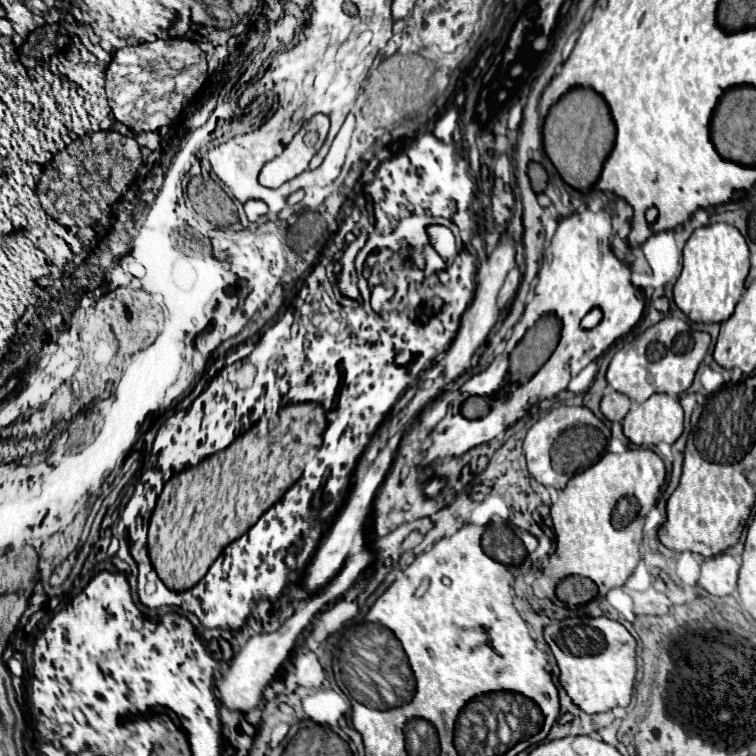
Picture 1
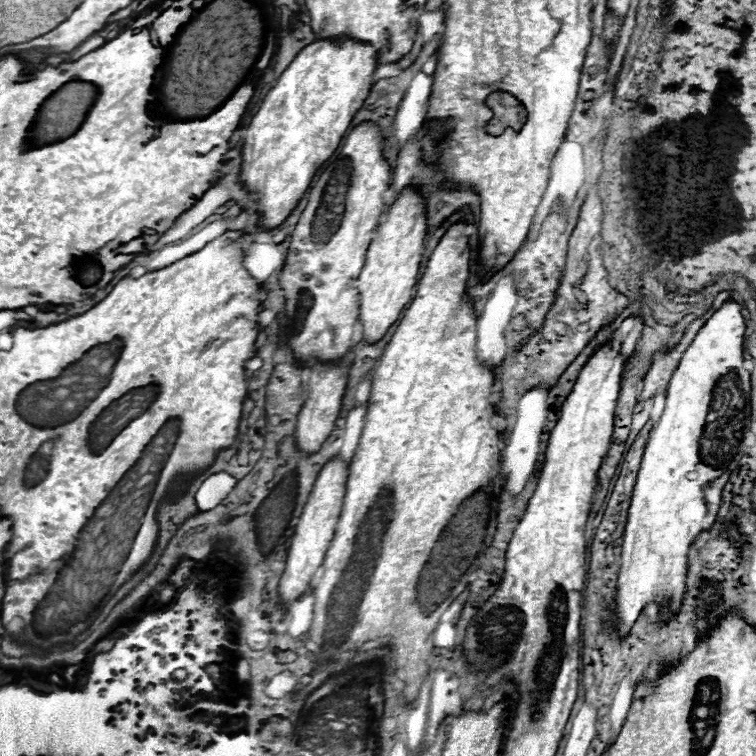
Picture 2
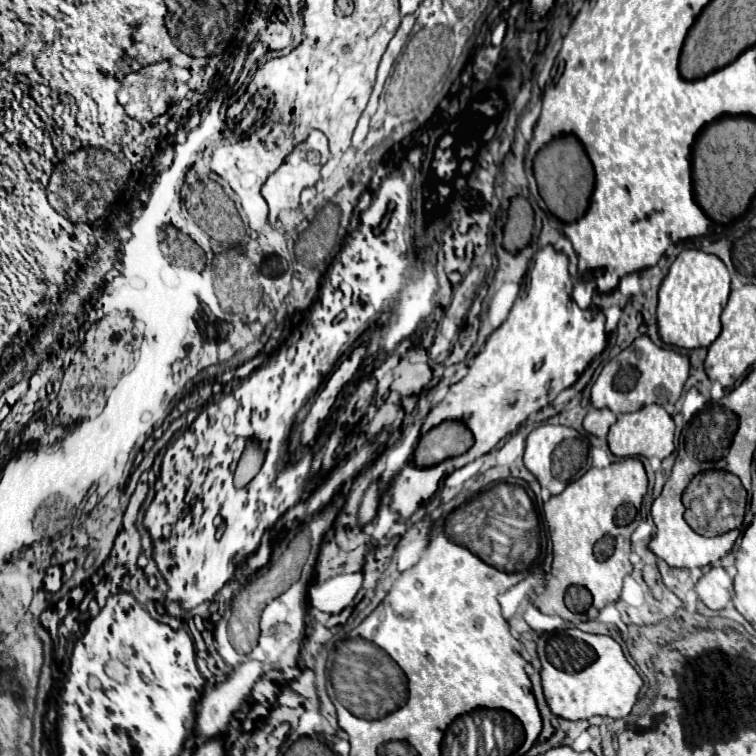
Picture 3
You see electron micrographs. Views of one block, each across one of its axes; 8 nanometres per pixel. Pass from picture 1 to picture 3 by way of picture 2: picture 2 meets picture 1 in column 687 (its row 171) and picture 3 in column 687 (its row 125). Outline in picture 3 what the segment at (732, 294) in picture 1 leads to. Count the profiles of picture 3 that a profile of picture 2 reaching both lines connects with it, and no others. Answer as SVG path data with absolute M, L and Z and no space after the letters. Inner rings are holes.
M682 250L670 266L658 290L658 334L664 344L692 350L708 348L720 334L720 312L730 294L730 274L712 254L700 250Z

